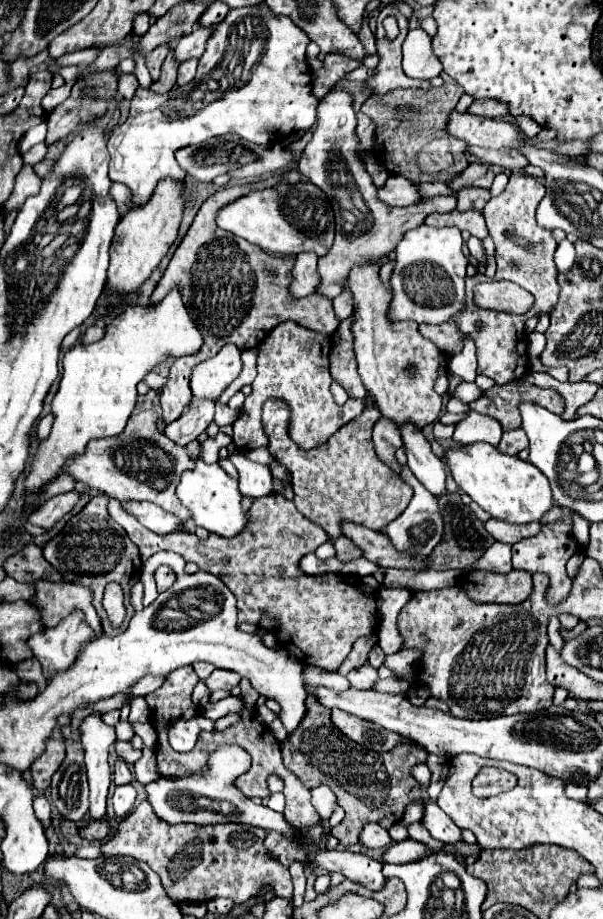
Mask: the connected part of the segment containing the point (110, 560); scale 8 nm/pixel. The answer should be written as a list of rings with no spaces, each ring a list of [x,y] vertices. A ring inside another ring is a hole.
[[[107,495],[93,497],[85,505],[85,509],[81,513],[77,513],[75,517],[71,517],[71,521],[65,525],[65,529],[43,547],[43,557],[53,567],[57,567],[65,575],[67,581],[81,583],[81,585],[93,589],[93,593],[95,593],[95,607],[97,607],[97,613],[99,613],[101,621],[103,621],[103,631],[105,631],[105,635],[107,636],[115,636],[125,631],[131,617],[133,617],[133,613],[135,613],[135,609],[129,603],[129,589],[131,589],[131,585],[139,577],[141,559],[139,559],[137,545],[109,517],[109,513],[107,513],[107,501],[109,501]],[[111,581],[119,583],[123,587],[123,591],[125,591],[125,609],[127,612],[124,622],[119,628],[111,626],[107,613],[105,613],[103,605],[101,605],[105,585],[111,583]]]

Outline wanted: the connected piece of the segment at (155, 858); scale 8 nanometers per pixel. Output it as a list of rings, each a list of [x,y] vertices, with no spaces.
[[[141,801],[137,809],[119,825],[117,835],[101,849],[105,855],[131,855],[145,861],[159,877],[167,895],[175,903],[205,903],[215,897],[229,897],[235,903],[245,903],[261,895],[265,885],[279,897],[291,897],[293,885],[285,865],[271,857],[265,849],[265,831],[251,825],[169,825],[161,823],[149,803]]]

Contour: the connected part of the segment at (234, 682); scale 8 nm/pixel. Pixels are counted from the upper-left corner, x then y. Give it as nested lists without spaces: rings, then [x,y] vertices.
[[[215,669],[203,683],[207,685],[209,691],[217,691],[217,689],[225,689],[225,691],[229,691],[229,689],[237,687],[239,681],[241,681],[241,677],[239,677],[237,673],[233,673],[233,671]]]

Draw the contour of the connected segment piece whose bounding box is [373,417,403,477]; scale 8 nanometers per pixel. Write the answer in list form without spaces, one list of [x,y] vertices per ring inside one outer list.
[[[381,417],[377,421],[377,427],[373,429],[373,441],[375,441],[375,449],[377,455],[381,457],[383,463],[387,463],[387,467],[391,467],[399,477],[401,477],[401,465],[395,459],[395,451],[403,445],[399,429],[395,427],[393,421]]]

